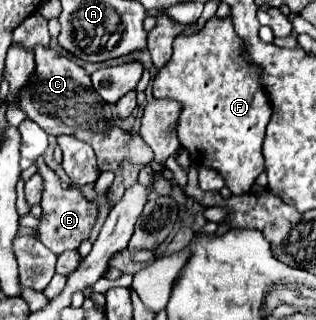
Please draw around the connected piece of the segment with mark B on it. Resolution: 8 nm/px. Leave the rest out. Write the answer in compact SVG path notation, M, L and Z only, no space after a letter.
M39 158L37 164L39 164L39 172L41 172L43 180L45 180L43 200L41 200L43 214L39 218L39 226L35 228L37 240L41 244L45 244L55 254L63 254L65 250L77 250L79 244L83 240L87 240L89 234L91 234L91 228L93 228L93 224L97 220L97 214L99 214L99 204L87 200L81 194L79 188L63 190L61 184L59 184L59 176L43 162L43 158Z

